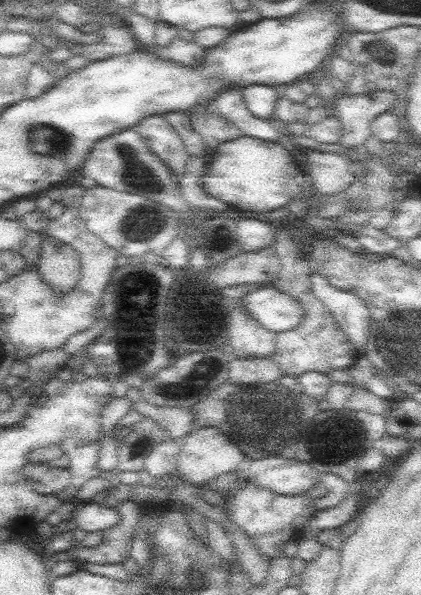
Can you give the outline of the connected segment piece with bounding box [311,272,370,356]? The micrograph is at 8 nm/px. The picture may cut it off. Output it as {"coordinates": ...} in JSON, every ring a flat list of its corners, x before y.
{"coordinates":[[317,272,311,274,311,286,316,298,332,312,336,322,360,356,364,354,368,329,370,329,370,310,356,294,340,290,330,284]]}

